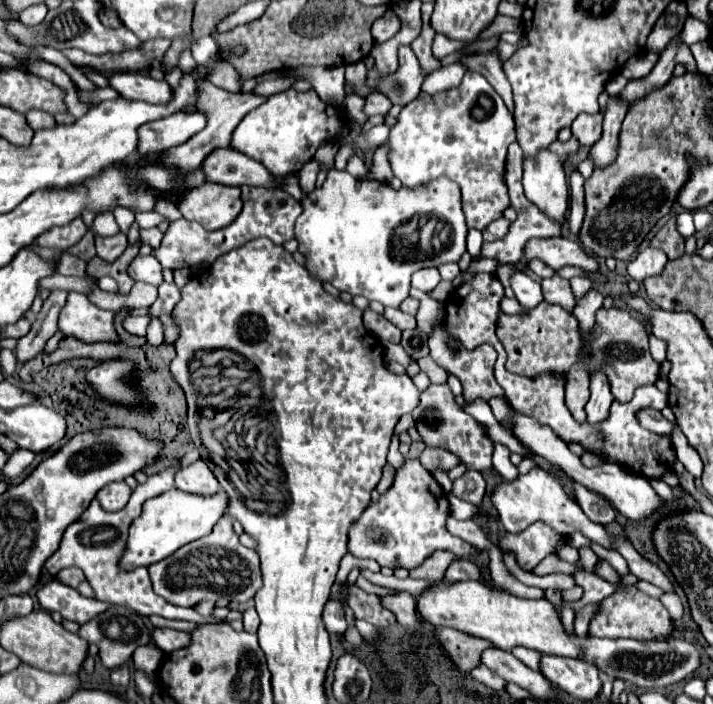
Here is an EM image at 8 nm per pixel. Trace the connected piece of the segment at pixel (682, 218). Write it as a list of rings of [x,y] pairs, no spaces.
[[[681,212],[681,214],[677,216],[677,228],[679,228],[679,232],[681,232],[685,238],[689,238],[689,236],[695,234],[695,226],[693,226],[693,216],[691,216],[691,212]]]

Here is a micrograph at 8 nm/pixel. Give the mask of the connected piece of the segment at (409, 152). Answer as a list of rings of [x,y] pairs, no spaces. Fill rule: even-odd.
[[[467,72],[457,88],[433,96],[421,92],[411,104],[407,104],[399,114],[399,122],[391,128],[385,144],[391,148],[389,162],[393,174],[405,186],[417,186],[439,176],[455,180],[463,194],[463,212],[467,218],[467,226],[483,230],[489,222],[501,218],[505,208],[509,208],[509,196],[505,186],[505,158],[511,142],[515,142],[513,114],[509,112],[501,96],[495,92],[495,88],[481,74]]]

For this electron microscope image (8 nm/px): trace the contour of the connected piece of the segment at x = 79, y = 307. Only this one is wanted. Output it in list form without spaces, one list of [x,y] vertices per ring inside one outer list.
[[[69,292],[67,304],[59,314],[59,330],[65,336],[81,338],[87,344],[111,342],[121,344],[119,334],[113,326],[115,312],[93,306],[85,294]]]

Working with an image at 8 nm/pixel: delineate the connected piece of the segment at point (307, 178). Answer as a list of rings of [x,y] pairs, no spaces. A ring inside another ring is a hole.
[[[315,160],[307,162],[307,164],[301,168],[301,172],[297,174],[297,178],[299,178],[299,186],[301,186],[303,194],[309,194],[311,190],[315,189],[315,180],[319,170],[321,170],[321,166],[319,166]]]

